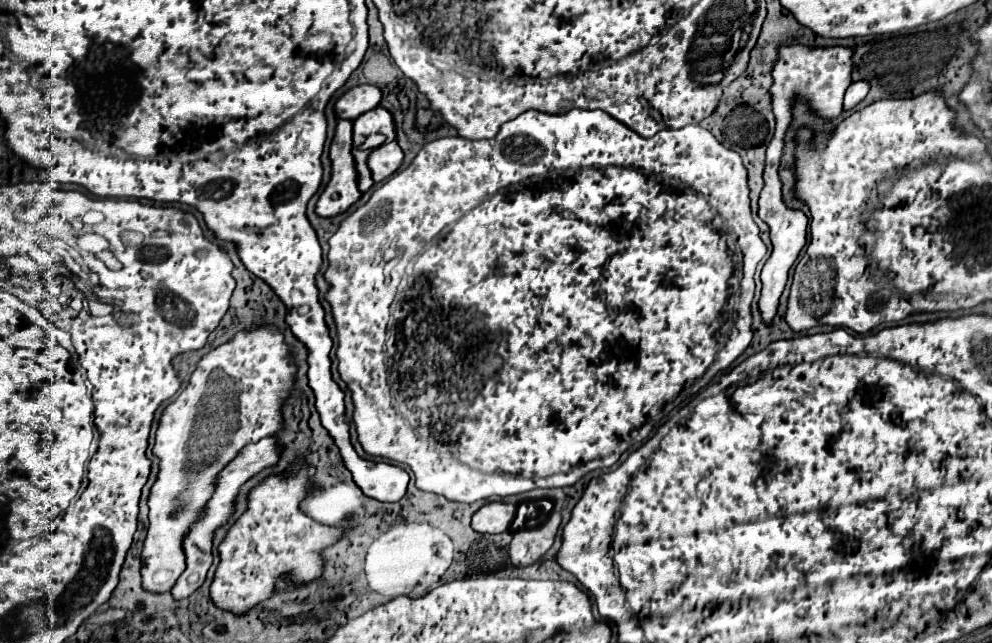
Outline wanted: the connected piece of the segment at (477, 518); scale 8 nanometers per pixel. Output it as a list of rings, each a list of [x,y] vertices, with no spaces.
[[[503,502],[485,504],[473,516],[473,530],[481,532],[481,534],[507,532],[515,518],[515,512],[517,512],[517,506],[513,506],[513,504],[503,504]]]

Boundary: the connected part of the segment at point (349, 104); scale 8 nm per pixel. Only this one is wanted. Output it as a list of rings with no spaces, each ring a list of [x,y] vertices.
[[[361,84],[347,90],[335,102],[335,112],[339,118],[355,120],[357,116],[361,116],[361,112],[367,112],[369,108],[377,108],[379,102],[381,102],[381,90],[371,84]]]

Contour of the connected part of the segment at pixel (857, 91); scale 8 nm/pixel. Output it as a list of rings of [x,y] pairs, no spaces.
[[[859,80],[859,82],[853,82],[847,92],[845,92],[845,102],[843,102],[843,108],[845,110],[851,110],[853,106],[857,106],[869,92],[869,82],[867,80]]]

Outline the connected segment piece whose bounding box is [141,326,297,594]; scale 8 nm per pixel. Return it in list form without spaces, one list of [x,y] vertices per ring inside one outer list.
[[[273,326],[239,332],[231,342],[205,354],[191,382],[161,416],[155,456],[161,460],[157,482],[149,496],[149,528],[141,552],[141,586],[147,592],[169,592],[185,570],[181,536],[191,518],[201,514],[213,480],[233,460],[241,446],[273,436],[283,428],[281,406],[289,398],[297,368],[291,362],[283,334]]]

